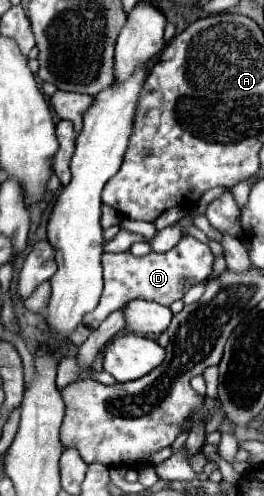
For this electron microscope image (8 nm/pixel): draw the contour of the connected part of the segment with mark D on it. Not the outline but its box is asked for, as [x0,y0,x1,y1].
[71,236,213,344]

